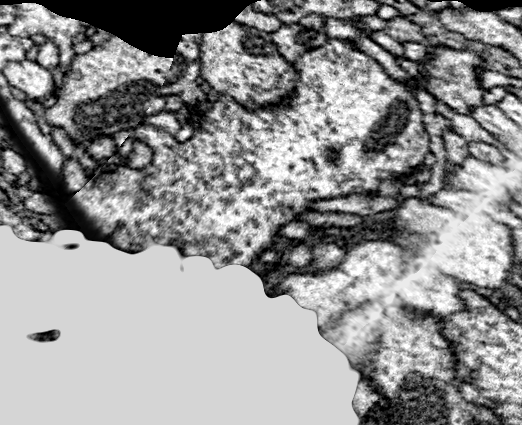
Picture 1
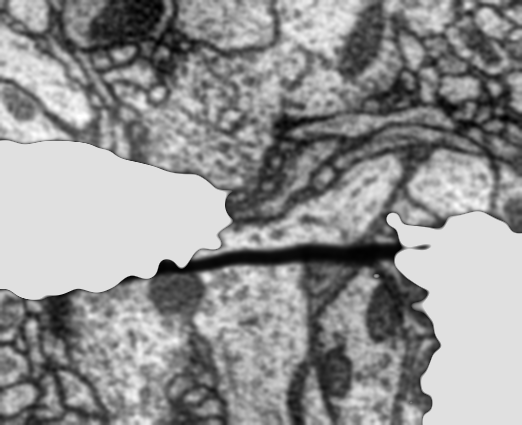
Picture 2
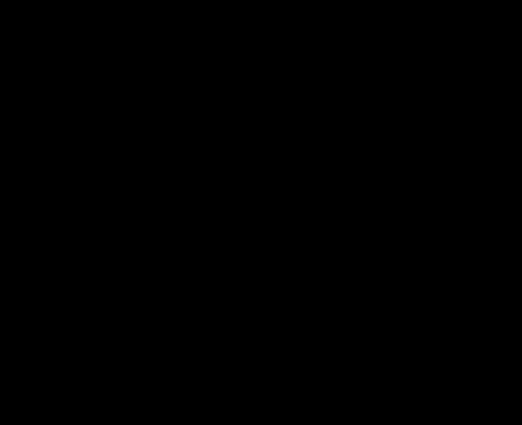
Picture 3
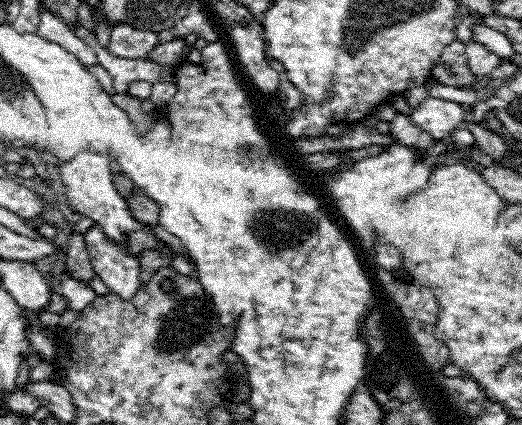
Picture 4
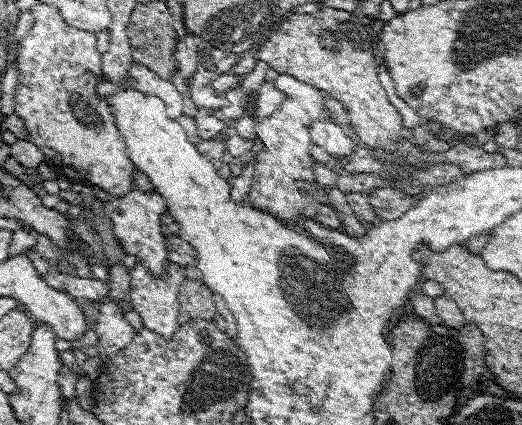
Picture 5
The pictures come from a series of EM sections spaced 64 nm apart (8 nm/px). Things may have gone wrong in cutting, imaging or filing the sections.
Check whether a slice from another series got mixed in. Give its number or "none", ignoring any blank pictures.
none

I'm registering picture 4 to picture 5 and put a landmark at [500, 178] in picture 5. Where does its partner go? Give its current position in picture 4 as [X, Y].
[398, 154]

